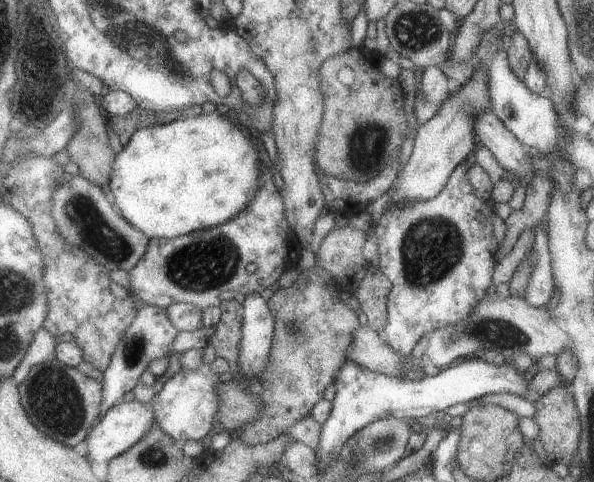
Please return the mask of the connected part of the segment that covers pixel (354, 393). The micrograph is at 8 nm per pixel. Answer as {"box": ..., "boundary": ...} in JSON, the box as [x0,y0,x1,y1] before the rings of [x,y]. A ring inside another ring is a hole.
{"box":[316,358,527,466],"boundary":[[[463,358],[441,369],[434,376],[411,380],[406,376],[393,377],[373,371],[348,359],[336,373],[334,385],[336,394],[332,401],[332,411],[323,424],[323,437],[316,451],[324,466],[345,453],[358,432],[380,419],[394,417],[407,420],[430,414],[443,416],[443,411],[448,406],[473,402],[485,394],[508,392],[520,397],[526,390],[527,382],[516,371],[512,362],[508,361],[496,366],[476,358]]]}

